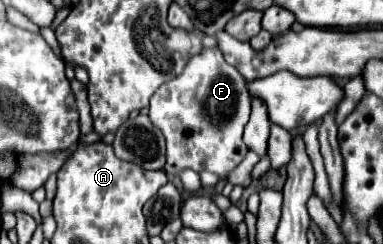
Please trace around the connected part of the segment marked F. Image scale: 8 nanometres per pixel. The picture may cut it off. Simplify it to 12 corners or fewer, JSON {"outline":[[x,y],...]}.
{"outline":[[217,48],[149,102],[165,172],[221,180],[249,152],[247,82]]}

